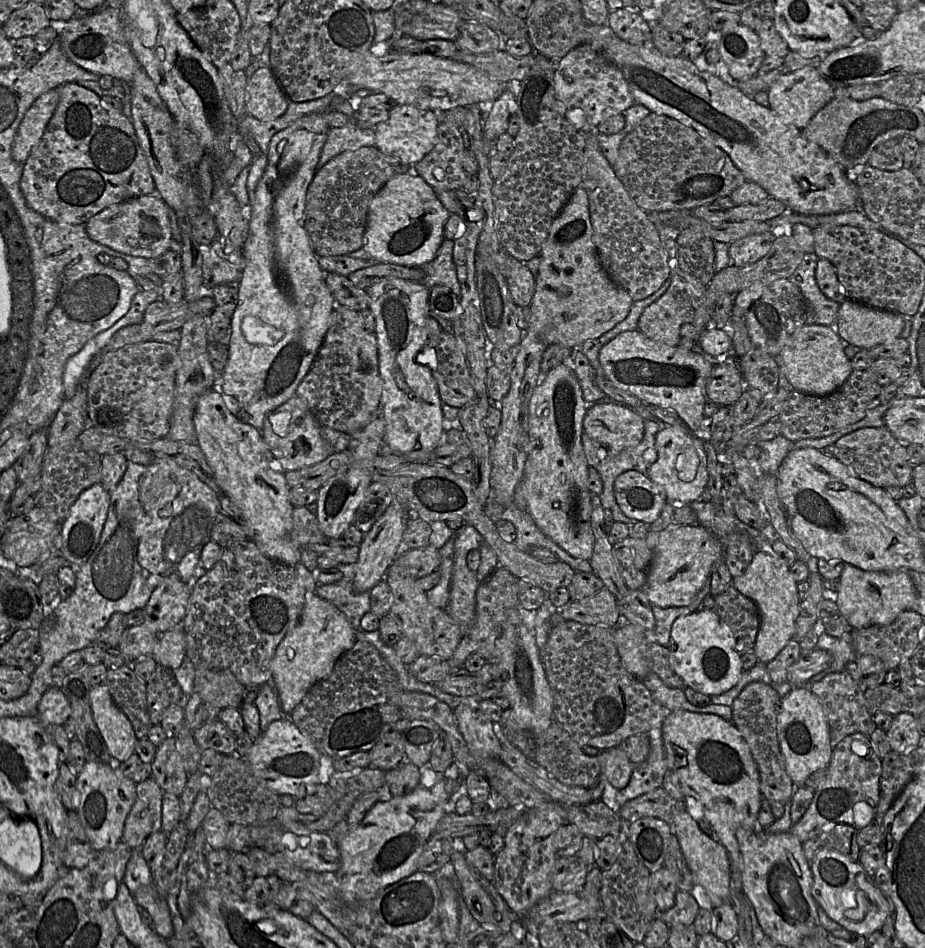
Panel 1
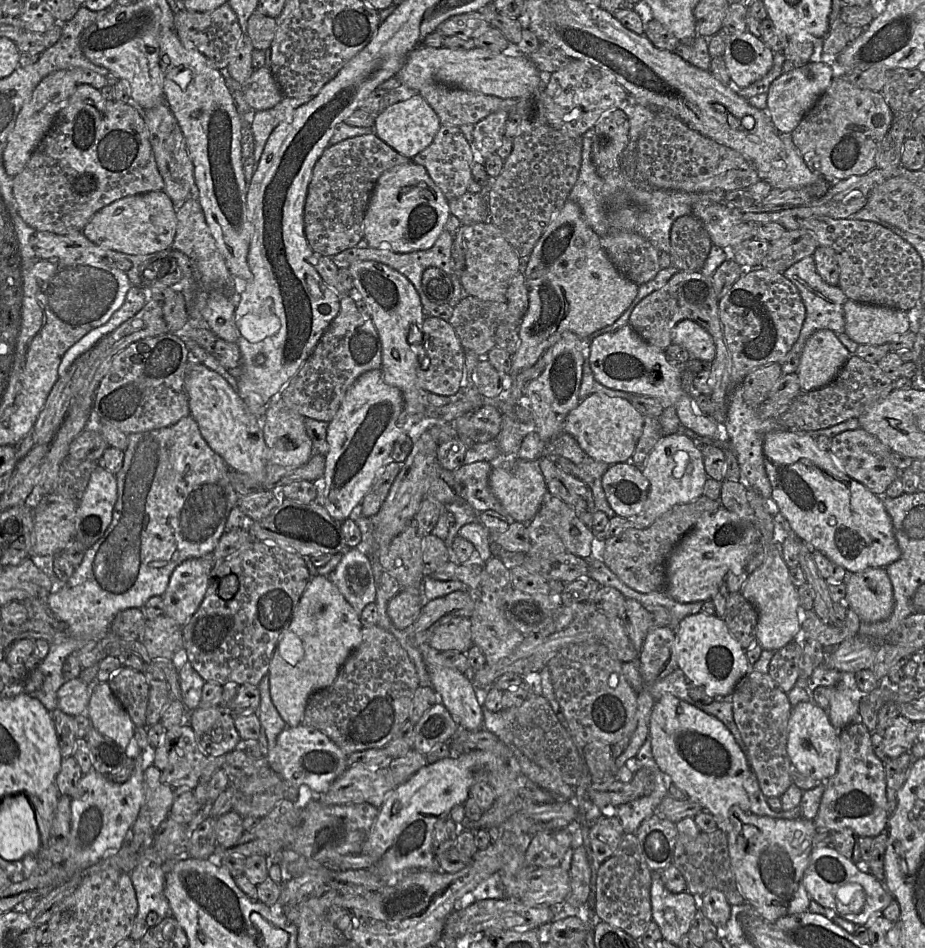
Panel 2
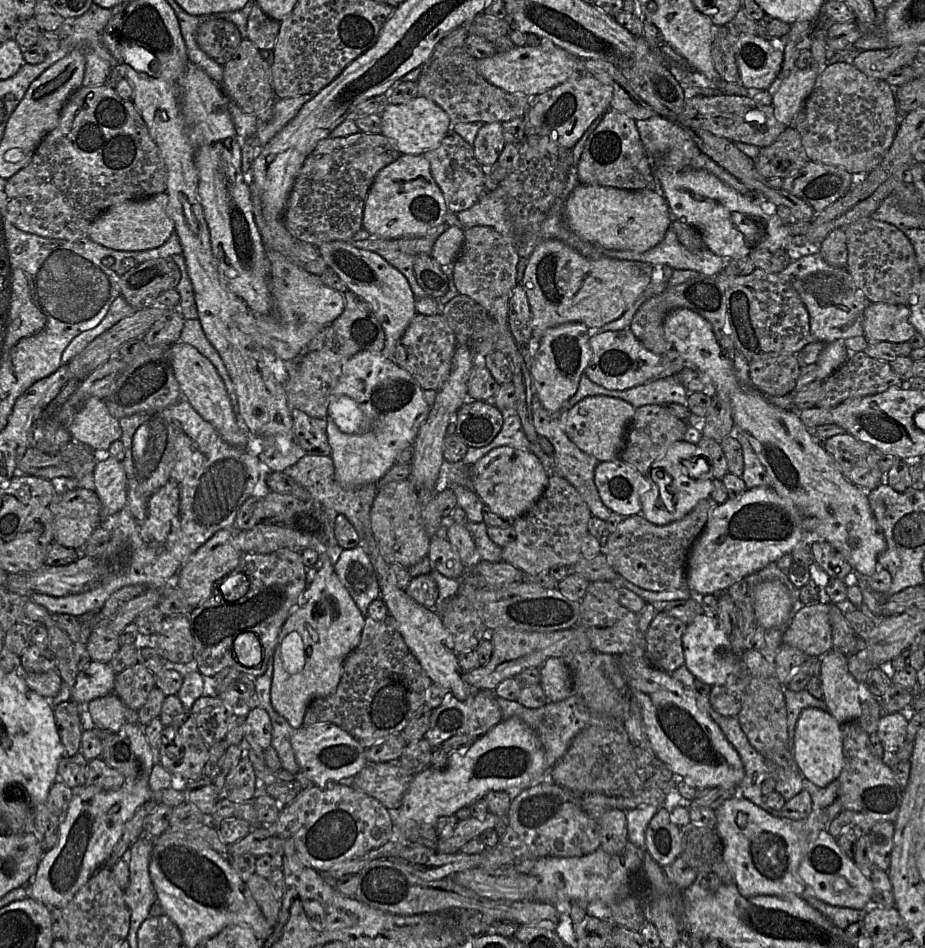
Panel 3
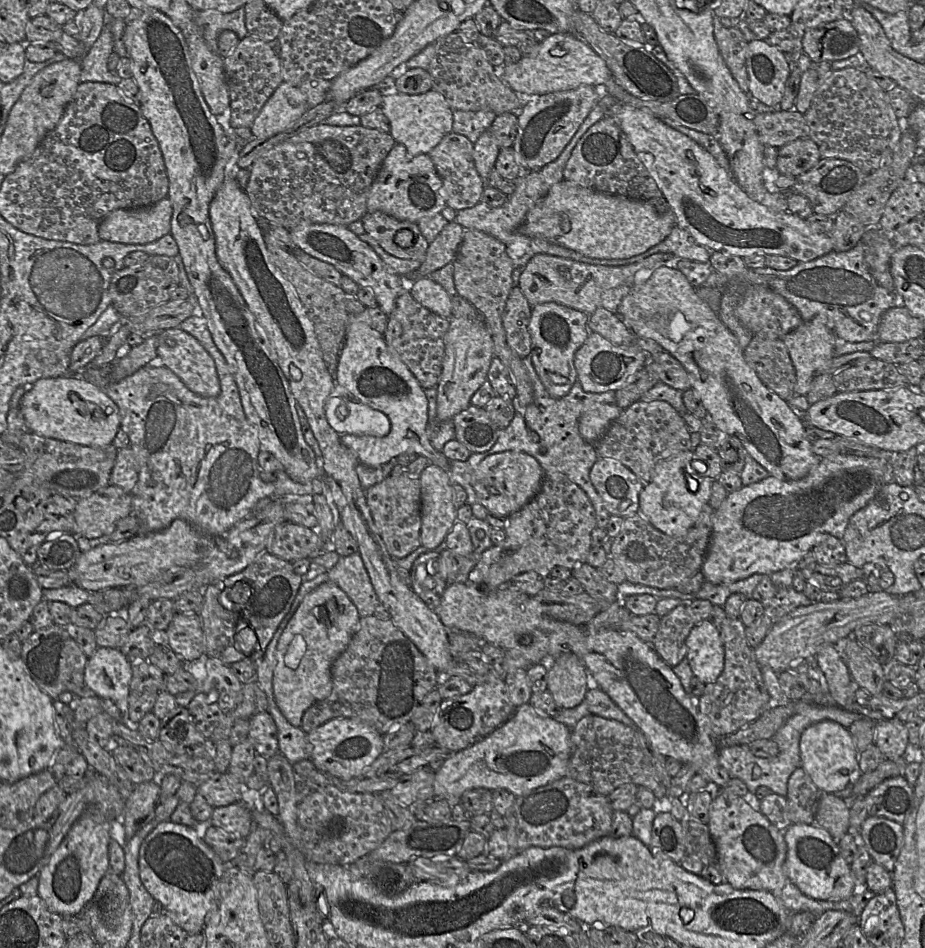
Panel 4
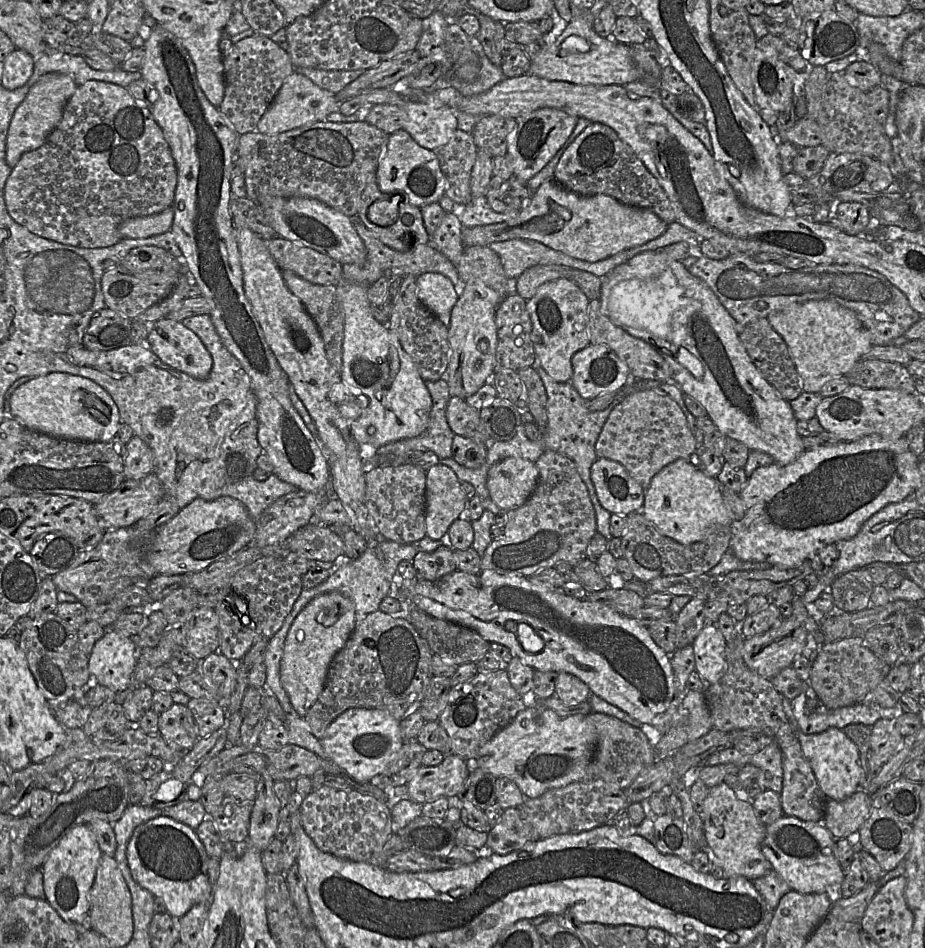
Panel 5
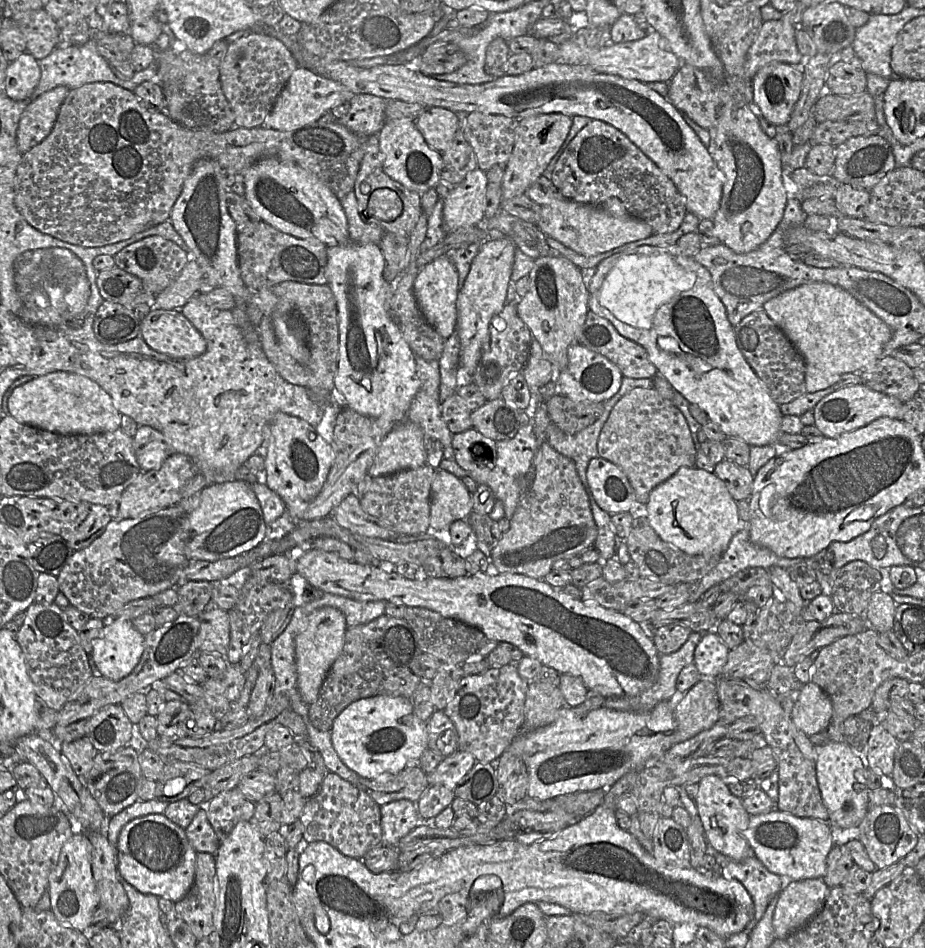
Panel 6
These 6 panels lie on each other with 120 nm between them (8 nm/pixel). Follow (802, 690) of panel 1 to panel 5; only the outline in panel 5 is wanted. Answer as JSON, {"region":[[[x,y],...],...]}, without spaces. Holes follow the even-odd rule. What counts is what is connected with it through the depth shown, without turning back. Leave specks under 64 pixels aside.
{"region":[[[832,727],[818,734],[798,733],[798,738],[802,752],[827,799],[842,801],[859,789],[861,778],[860,754],[857,746],[843,730]]]}

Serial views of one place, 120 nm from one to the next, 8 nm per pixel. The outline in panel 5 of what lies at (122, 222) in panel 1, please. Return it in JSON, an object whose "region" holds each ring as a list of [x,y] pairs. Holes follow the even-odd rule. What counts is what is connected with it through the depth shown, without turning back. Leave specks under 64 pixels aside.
{"region":[[[172,205],[159,213],[126,219],[119,226],[122,238],[145,238],[171,229],[174,211]]]}

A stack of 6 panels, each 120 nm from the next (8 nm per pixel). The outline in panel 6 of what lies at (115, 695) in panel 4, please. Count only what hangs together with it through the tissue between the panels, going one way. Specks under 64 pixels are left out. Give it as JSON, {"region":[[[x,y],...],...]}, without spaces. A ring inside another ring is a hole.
{"region":[[[113,617],[106,621],[99,636],[93,640],[92,658],[100,675],[120,681],[128,676],[139,663],[144,651],[144,636],[126,618]]]}

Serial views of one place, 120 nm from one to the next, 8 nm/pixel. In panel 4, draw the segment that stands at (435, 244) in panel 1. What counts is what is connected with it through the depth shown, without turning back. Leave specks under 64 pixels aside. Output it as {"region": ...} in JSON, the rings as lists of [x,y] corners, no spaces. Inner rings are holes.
{"region":[[[396,143],[383,160],[369,190],[368,213],[376,211],[398,220],[418,223],[424,217],[441,213],[446,206],[443,183],[428,154],[411,156],[404,145]]]}

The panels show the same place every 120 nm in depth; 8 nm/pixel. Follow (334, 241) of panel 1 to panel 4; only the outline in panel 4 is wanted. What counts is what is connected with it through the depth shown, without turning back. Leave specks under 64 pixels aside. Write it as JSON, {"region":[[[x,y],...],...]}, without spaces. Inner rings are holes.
{"region":[[[319,123],[305,128],[259,156],[250,167],[245,188],[259,220],[291,230],[300,223],[348,226],[367,213],[366,202],[376,174],[395,140],[389,133],[361,126]]]}

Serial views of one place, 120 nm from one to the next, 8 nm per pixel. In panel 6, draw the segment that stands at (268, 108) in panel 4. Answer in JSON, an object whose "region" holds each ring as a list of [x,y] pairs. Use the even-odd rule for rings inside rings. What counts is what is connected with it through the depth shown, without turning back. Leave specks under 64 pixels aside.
{"region":[[[299,66],[291,74],[262,127],[278,131],[293,131],[303,128],[330,112],[334,106],[342,102],[349,102],[354,95],[342,84]]]}

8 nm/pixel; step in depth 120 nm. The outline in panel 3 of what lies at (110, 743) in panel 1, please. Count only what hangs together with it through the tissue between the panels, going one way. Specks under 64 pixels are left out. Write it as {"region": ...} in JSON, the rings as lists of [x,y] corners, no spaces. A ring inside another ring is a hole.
{"region":[[[114,692],[90,701],[86,709],[96,726],[113,733],[121,732],[127,722],[126,706]]]}

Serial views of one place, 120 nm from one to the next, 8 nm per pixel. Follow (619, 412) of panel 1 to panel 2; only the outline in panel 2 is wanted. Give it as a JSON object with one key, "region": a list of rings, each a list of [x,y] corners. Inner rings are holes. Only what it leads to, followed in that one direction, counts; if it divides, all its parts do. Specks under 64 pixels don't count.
{"region":[[[593,394],[569,412],[564,423],[564,432],[571,435],[581,449],[594,460],[613,465],[631,460],[642,434],[643,424],[644,416],[628,400],[621,397],[610,397],[605,394]]]}

